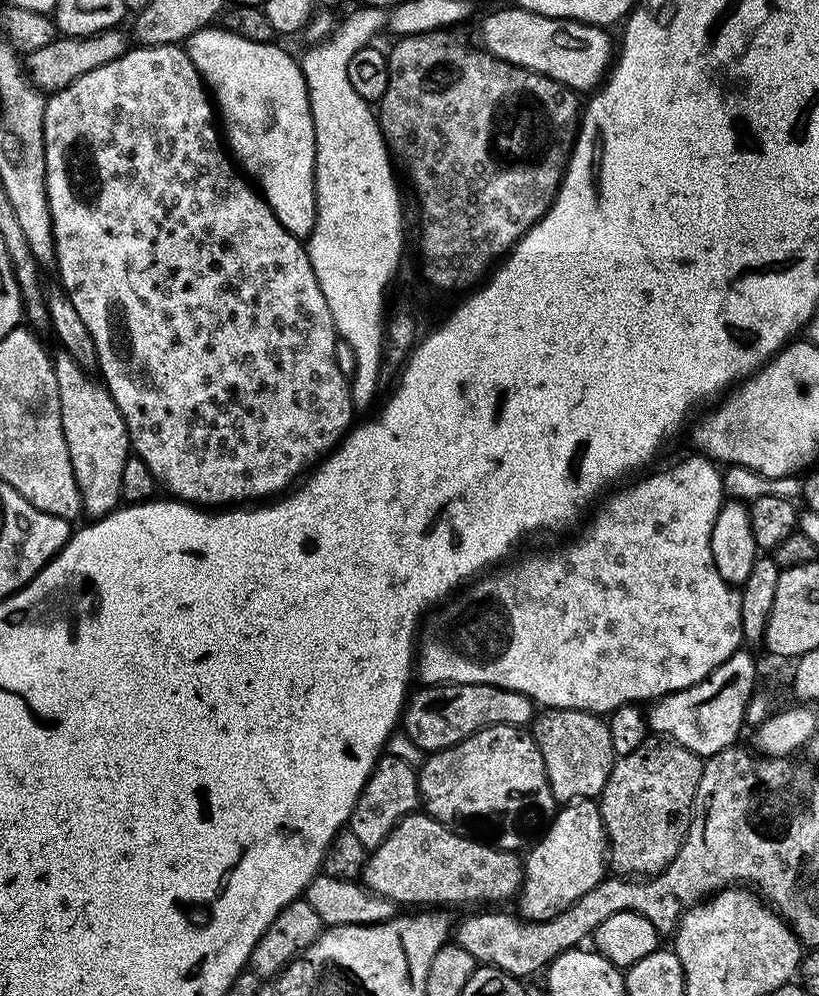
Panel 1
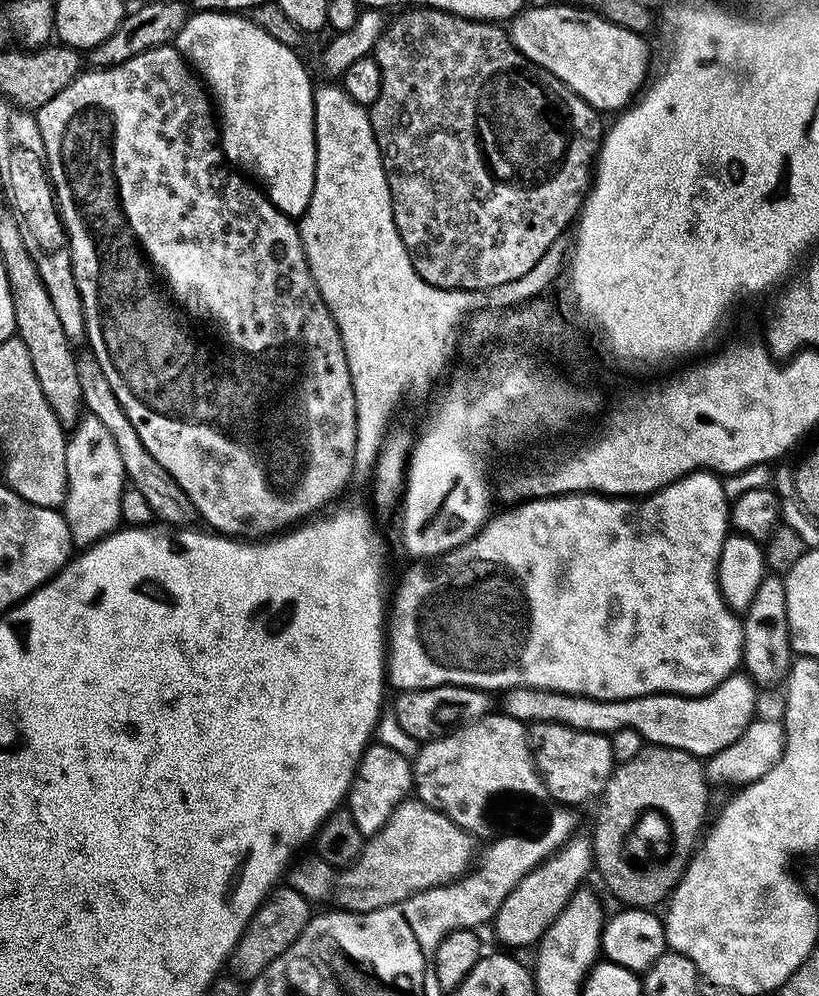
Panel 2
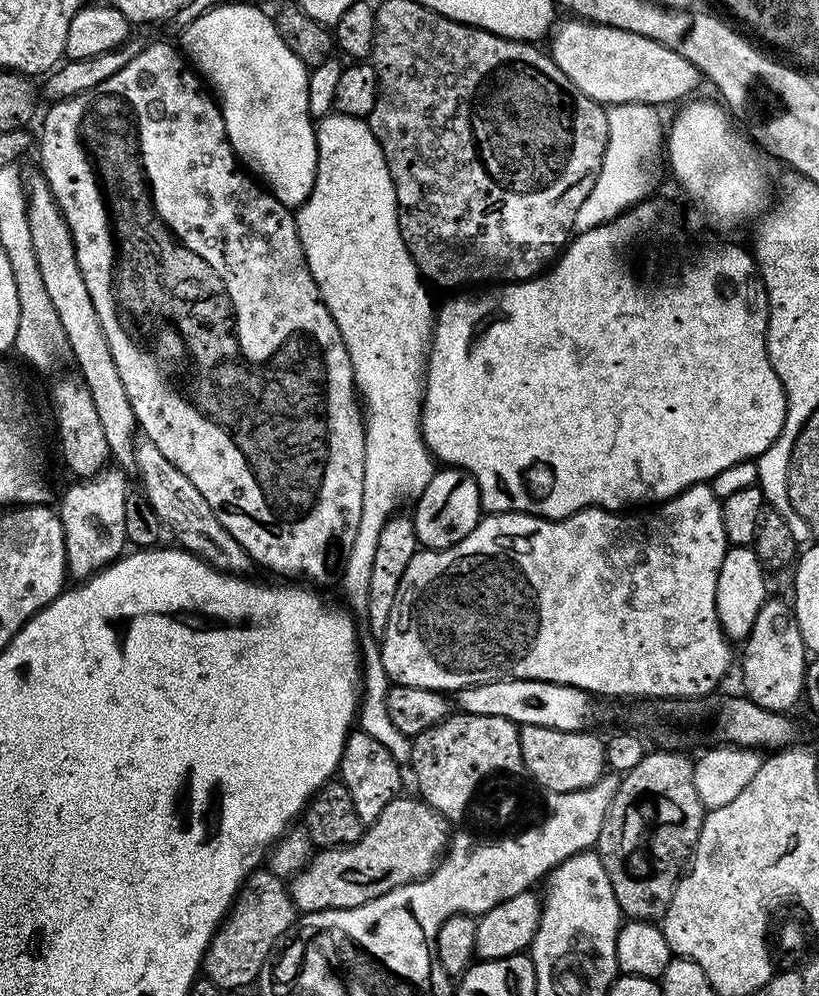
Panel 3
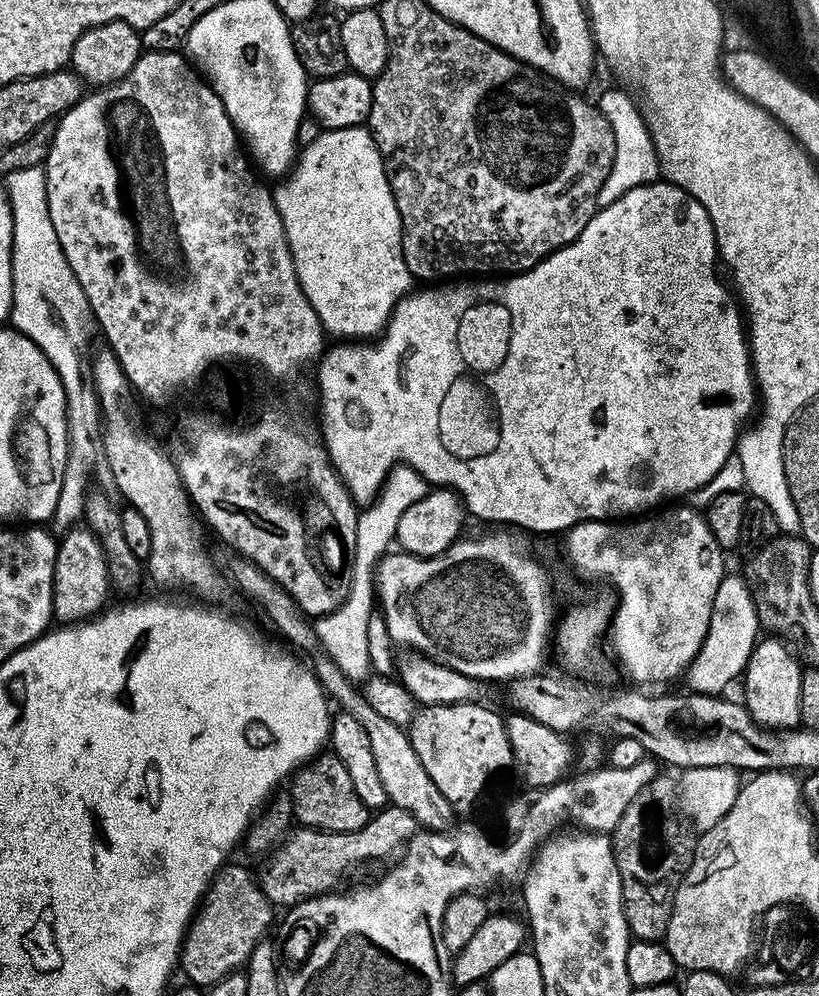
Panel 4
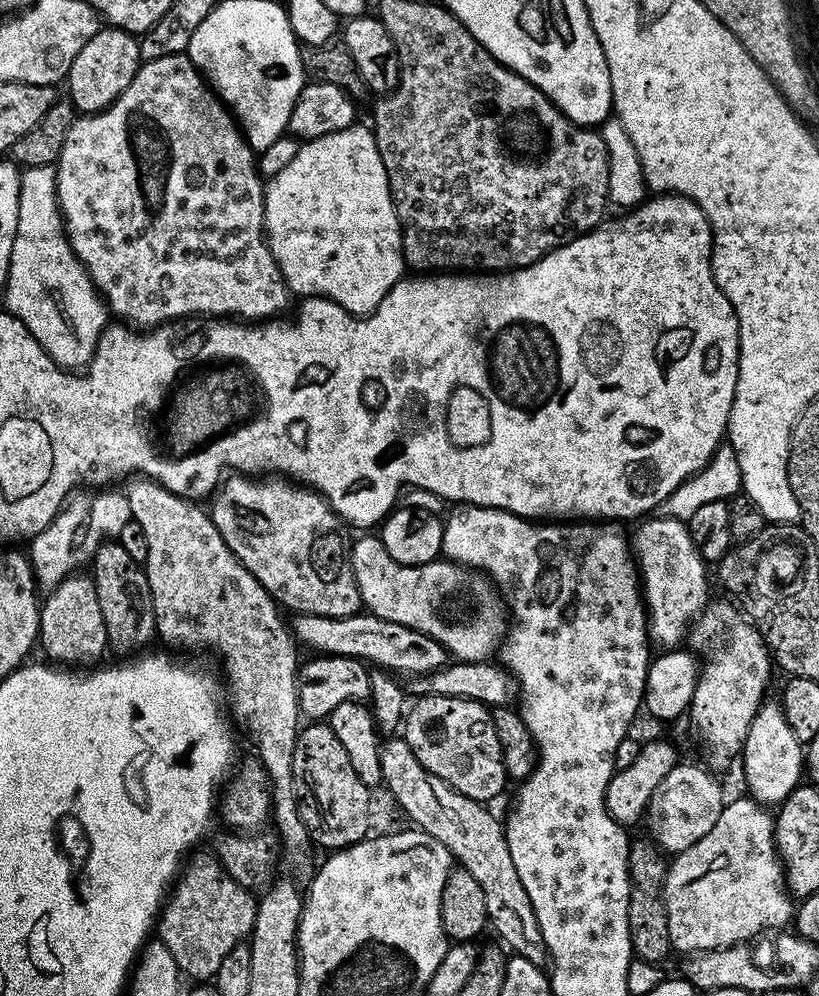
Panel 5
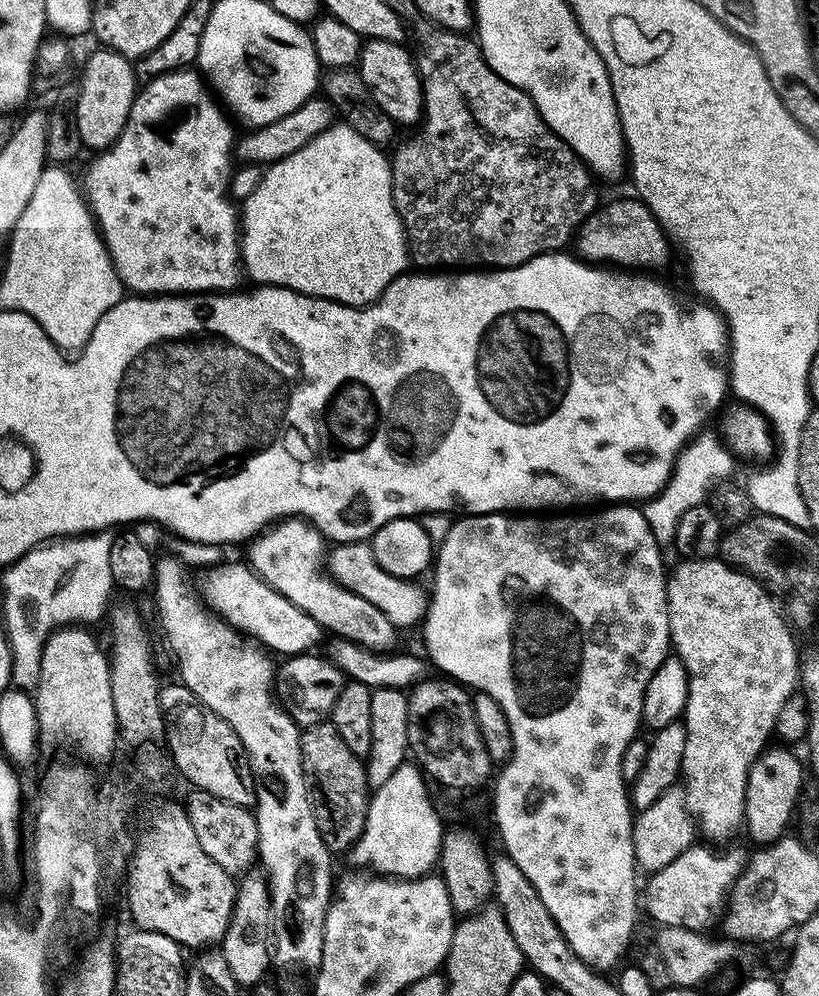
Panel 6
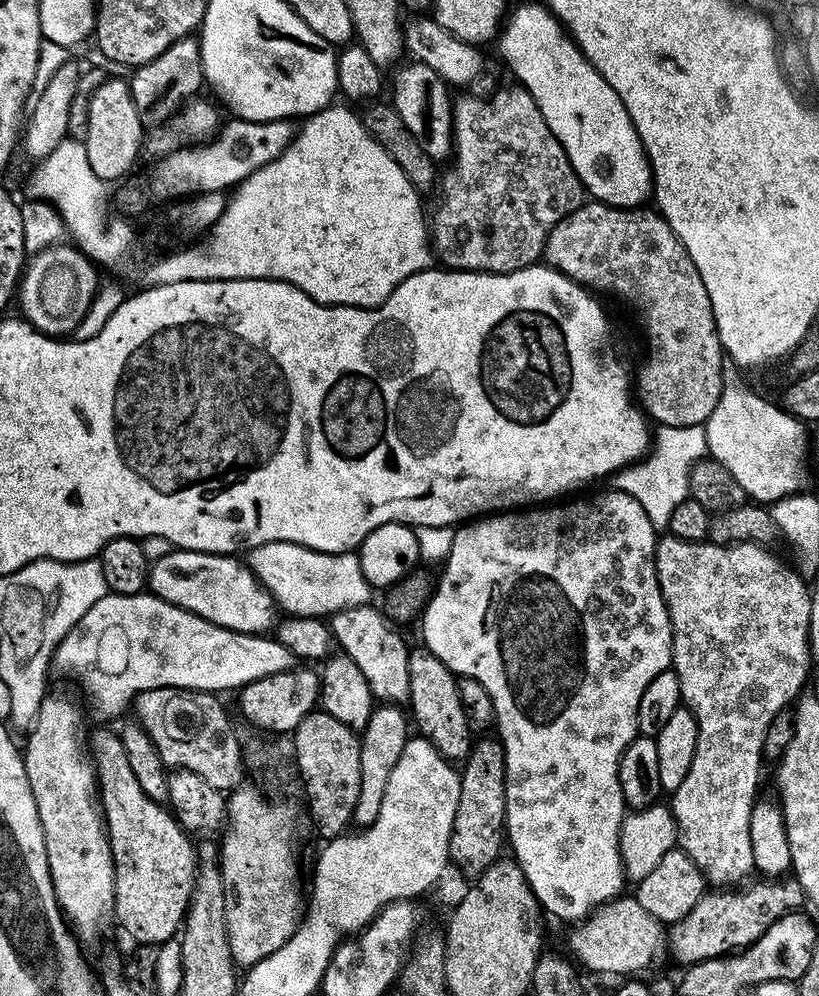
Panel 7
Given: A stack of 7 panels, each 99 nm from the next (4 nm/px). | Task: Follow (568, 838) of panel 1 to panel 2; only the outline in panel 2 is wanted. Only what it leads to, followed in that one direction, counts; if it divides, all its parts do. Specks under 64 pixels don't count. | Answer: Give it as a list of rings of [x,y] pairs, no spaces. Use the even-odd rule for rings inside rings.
[[[573,835],[572,839],[552,853],[549,860],[541,862],[537,868],[530,870],[518,886],[502,902],[502,906],[496,911],[494,927],[496,927],[496,936],[505,944],[505,949],[516,950],[512,948],[528,948],[539,945],[540,939],[550,930],[550,926],[562,914],[566,902],[585,883],[584,880],[594,868],[592,859],[592,841],[587,835]]]

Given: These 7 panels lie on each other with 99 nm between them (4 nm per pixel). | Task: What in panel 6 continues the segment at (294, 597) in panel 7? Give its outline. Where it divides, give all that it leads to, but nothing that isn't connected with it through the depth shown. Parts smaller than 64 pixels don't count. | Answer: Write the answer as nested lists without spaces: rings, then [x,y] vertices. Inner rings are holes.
[[[371,543],[337,544],[331,549],[326,564],[333,580],[337,580],[343,588],[366,598],[366,602],[374,602],[374,606],[378,606],[378,610],[382,610],[382,614],[386,614],[386,618],[390,618],[397,629],[404,630],[411,624],[419,625],[423,621],[428,610],[429,593],[425,589],[423,592],[416,585],[419,583],[403,580],[382,570],[382,566],[378,566],[378,558],[374,558]]]

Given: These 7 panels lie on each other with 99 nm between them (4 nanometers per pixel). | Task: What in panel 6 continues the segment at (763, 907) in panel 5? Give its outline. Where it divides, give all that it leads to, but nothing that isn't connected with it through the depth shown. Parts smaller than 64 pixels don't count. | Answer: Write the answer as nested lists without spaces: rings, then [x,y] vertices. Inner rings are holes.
[[[688,848],[670,866],[651,873],[648,885],[642,888],[642,908],[657,921],[657,925],[669,928],[678,926],[686,930],[703,933],[712,923],[717,923],[725,907],[729,892],[743,872],[746,852],[740,848],[728,848],[725,852],[711,852],[708,848]]]

